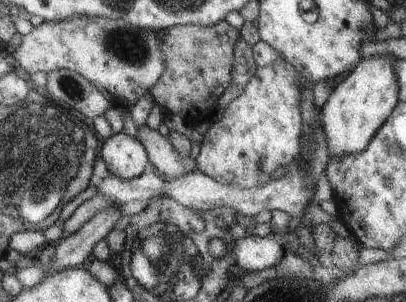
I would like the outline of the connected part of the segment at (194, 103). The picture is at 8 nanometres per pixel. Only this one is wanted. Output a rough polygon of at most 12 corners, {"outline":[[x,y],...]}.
{"outline":[[227,20],[158,31],[154,103],[204,120],[231,84]]}

